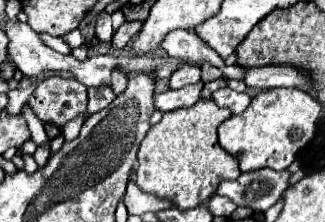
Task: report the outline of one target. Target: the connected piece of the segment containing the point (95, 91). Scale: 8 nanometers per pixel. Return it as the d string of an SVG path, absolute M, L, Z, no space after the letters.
M88 88L88 114L98 112L100 108L108 106L112 100L116 98L116 94L112 92L112 88Z

